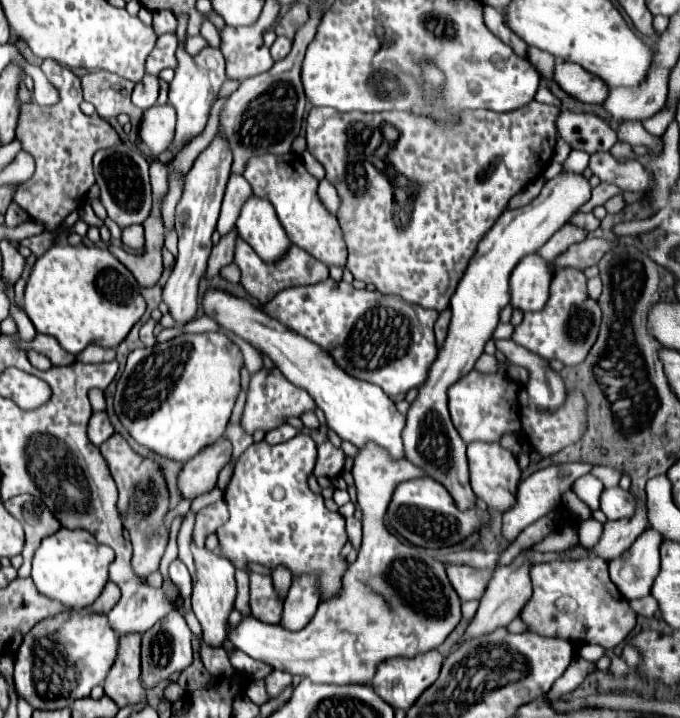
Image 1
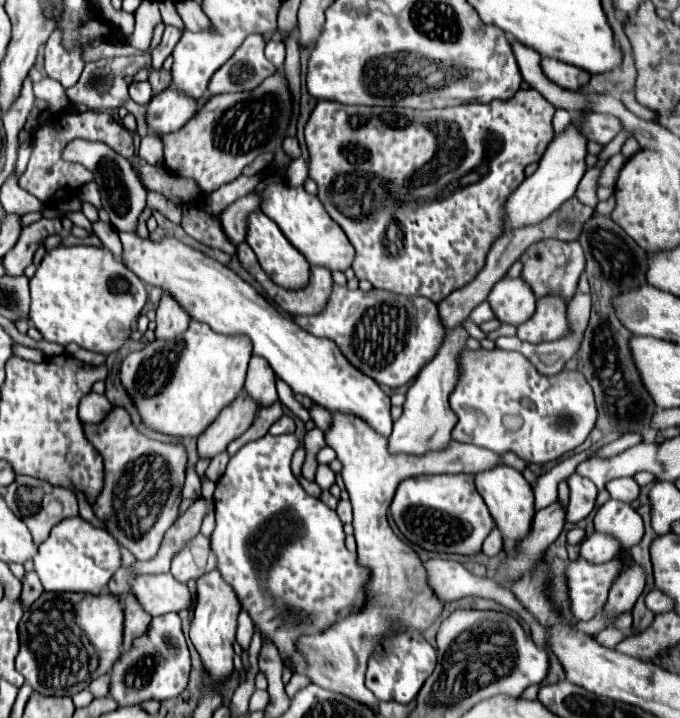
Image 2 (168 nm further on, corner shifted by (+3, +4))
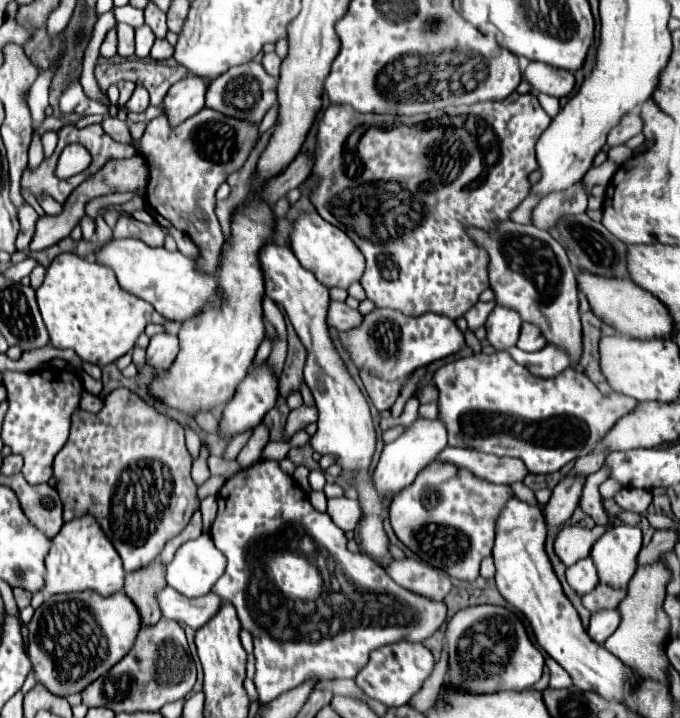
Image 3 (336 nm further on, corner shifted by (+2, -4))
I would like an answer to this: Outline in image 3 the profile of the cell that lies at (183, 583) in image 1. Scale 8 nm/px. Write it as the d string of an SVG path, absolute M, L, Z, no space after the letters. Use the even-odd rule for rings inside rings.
M208 534L180 546L174 560L168 564L166 582L188 598L204 596L224 574L226 560L212 544Z

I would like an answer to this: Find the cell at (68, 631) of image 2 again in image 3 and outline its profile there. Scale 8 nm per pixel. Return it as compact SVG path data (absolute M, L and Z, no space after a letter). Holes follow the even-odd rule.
M92 590L56 594L44 600L28 624L28 656L38 680L52 694L70 696L82 692L90 682L120 662L132 648L138 630L140 614L136 612L136 604L132 604L122 590L108 598Z

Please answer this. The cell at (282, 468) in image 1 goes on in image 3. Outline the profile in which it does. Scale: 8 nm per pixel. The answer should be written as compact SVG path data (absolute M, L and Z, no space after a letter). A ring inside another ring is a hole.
M258 462L226 480L218 492L218 516L210 536L228 560L226 572L212 592L232 602L242 628L254 636L254 684L260 702L274 700L306 678L354 678L366 666L374 648L400 640L422 642L446 620L442 600L428 600L400 588L372 558L350 552L344 532L326 512L318 512L310 504L308 494L280 470L278 462Z

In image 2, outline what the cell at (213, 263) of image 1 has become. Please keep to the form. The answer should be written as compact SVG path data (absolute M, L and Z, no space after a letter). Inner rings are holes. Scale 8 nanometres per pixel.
M247 194L239 200L235 200L219 218L221 228L225 236L229 238L231 244L241 244L245 240L245 230L247 230L247 214L259 208L259 196L257 194Z

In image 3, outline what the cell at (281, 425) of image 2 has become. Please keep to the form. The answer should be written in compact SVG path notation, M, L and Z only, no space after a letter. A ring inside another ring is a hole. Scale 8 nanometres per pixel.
M300 406L296 410L290 412L288 422L286 422L286 436L292 436L296 430L302 430L306 424L316 422L318 420L318 412L316 406Z

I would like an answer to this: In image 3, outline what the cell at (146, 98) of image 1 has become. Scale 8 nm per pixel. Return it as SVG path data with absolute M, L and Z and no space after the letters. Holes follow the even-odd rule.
M136 86L136 90L132 92L132 96L130 96L130 100L126 102L126 110L128 112L144 112L146 108L148 108L148 92L146 92L146 88L142 88L142 86Z

